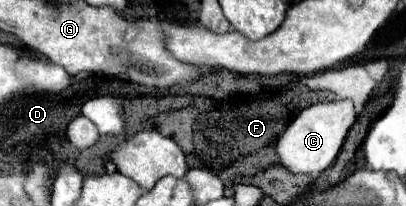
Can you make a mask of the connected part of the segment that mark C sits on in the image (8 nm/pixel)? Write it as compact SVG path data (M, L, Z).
M350 100L320 102L304 108L276 142L276 154L280 158L280 164L292 174L308 174L310 178L318 178L336 160L354 120L356 112Z

